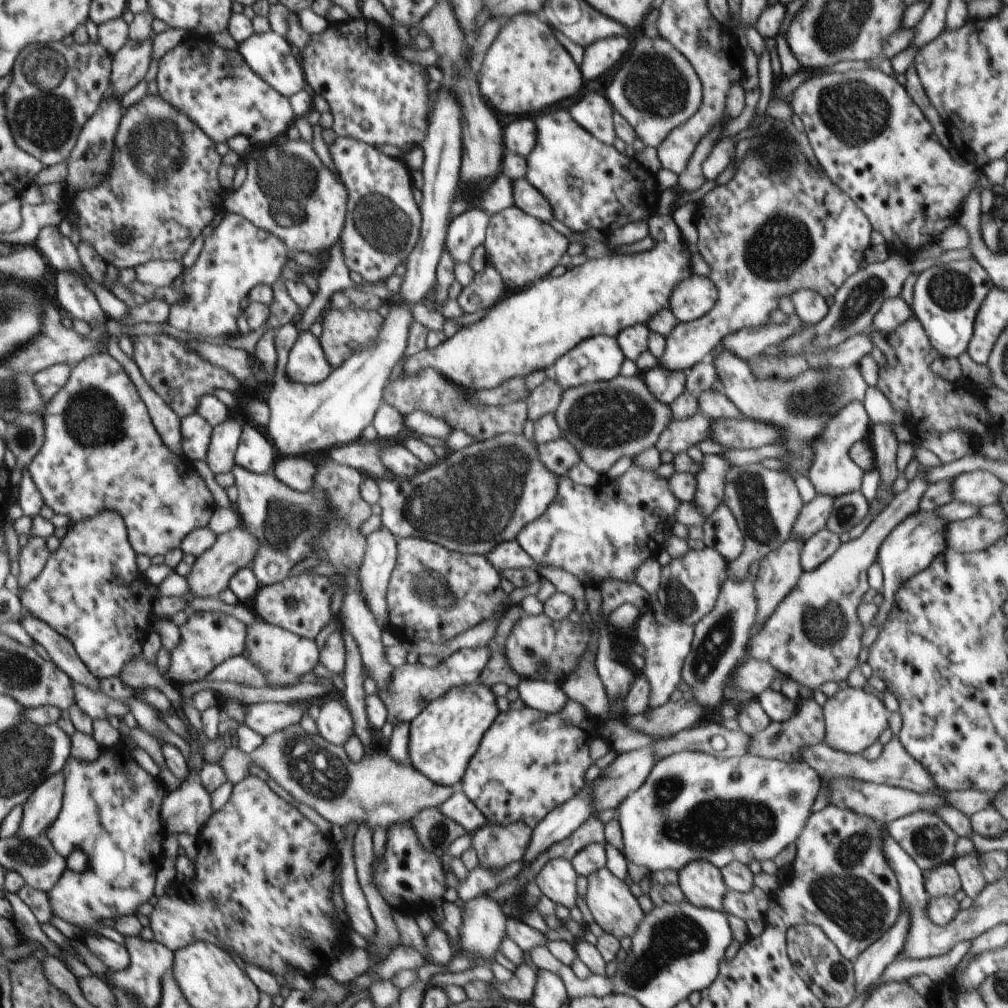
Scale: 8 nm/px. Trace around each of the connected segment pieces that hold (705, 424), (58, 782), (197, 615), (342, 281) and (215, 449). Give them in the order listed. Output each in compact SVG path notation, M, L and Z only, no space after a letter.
M698 411L688 420L672 419L671 423L662 431L655 447L660 451L668 450L672 454L687 452L691 446L711 438L710 419L706 414Z
M56 773L44 782L23 805L23 815L17 835L23 839L42 836L49 826L57 820L62 805L64 792L67 785L67 773Z
M194 611L188 617L188 622L179 627L180 642L169 652L170 666L163 677L174 685L183 685L198 680L205 680L206 676L220 666L224 660L242 655L245 651L247 626L230 614L222 612Z
M338 241L329 248L329 259L325 264L325 269L316 279L318 281L318 293L313 296L313 301L302 314L302 319L295 324L298 333L310 330L312 324L319 320L326 308L331 306L330 298L334 292L355 286L350 279L343 250Z
M233 418L214 427L213 442L209 445L206 462L215 475L232 470L242 427L243 424Z

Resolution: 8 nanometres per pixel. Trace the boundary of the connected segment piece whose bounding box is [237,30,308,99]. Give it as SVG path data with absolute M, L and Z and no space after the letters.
M274 31L253 34L250 38L238 44L237 50L240 51L249 66L258 75L261 75L262 80L272 88L275 88L283 97L289 99L302 89L308 88L303 68L294 57L291 44Z

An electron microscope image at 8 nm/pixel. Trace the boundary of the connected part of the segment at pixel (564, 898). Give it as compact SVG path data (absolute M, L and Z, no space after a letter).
M554 858L544 864L535 876L535 883L554 904L562 904L568 909L576 905L577 880L571 861L566 858Z

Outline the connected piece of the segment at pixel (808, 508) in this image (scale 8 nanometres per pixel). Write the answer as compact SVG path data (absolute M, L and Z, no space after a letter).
M816 495L801 508L794 522L791 536L806 542L817 532L827 528L827 522L833 509L833 498L828 495Z

